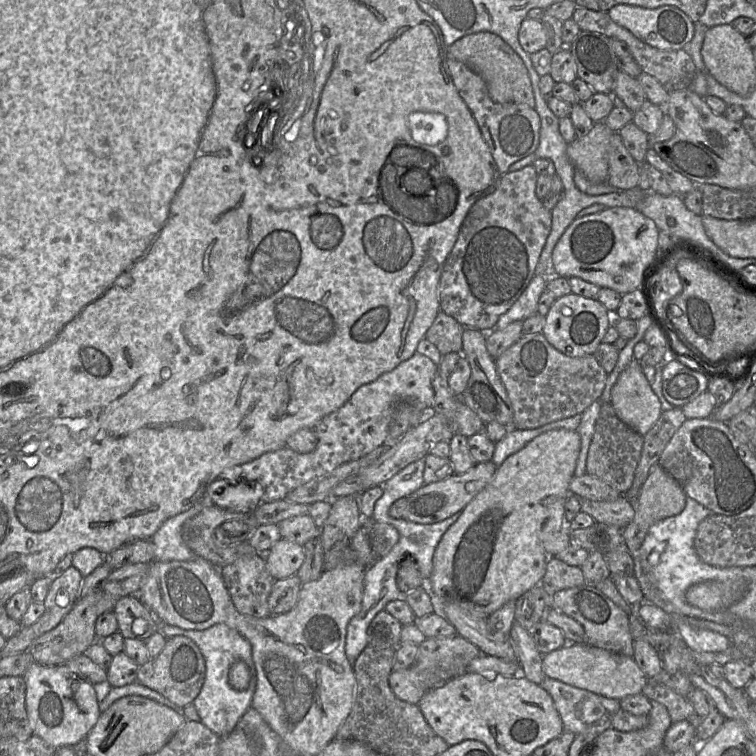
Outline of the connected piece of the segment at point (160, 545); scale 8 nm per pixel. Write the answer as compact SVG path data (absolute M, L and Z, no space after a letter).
M211 500L206 502L202 501L193 505L187 511L184 511L176 516L173 516L167 519L163 524L159 527L159 529L149 538L149 540L154 544L154 558L158 561L190 561L196 558L200 558L196 556L183 542L181 537L181 530L184 522L189 518L195 516L202 507L206 505L211 505Z

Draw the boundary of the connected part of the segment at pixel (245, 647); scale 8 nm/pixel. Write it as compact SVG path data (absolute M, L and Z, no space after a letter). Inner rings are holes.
M161 624L161 633L166 639L184 636L193 640L199 647L206 664L205 681L193 705L200 717L200 722L219 736L227 736L237 726L240 719L252 705L255 691L254 666L249 641L226 624L216 624L206 630L183 630L169 624ZM236 661L244 661L251 669L252 679L247 690L237 691L229 683L229 670Z

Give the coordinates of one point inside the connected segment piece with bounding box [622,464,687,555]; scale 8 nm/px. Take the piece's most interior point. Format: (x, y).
(661, 496)

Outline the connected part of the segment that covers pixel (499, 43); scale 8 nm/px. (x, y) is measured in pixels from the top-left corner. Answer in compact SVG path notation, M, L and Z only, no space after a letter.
M484 31L466 35L448 47L448 56L479 74L486 82L493 101L519 103L535 109L535 96L528 70L517 53L498 35Z

